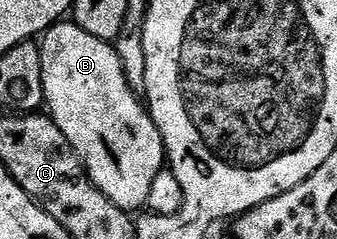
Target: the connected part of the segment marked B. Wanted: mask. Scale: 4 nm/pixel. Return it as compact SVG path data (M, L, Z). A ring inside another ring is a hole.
M64 19L55 22L46 33L42 34L39 54L41 55L41 79L43 80L43 100L46 112L51 120L57 123L57 127L63 132L65 139L69 139L69 143L75 148L75 153L82 159L83 168L87 170L87 177L117 207L128 211L136 211L135 209L139 208L142 210L149 199L153 179L157 179L157 175L165 168L165 150L161 139L161 131L153 123L147 105L141 100L140 94L135 93L129 87L127 76L121 67L121 59L117 55L114 44L97 39L97 35L89 35L89 31L85 31L82 27L76 25L74 20Z

